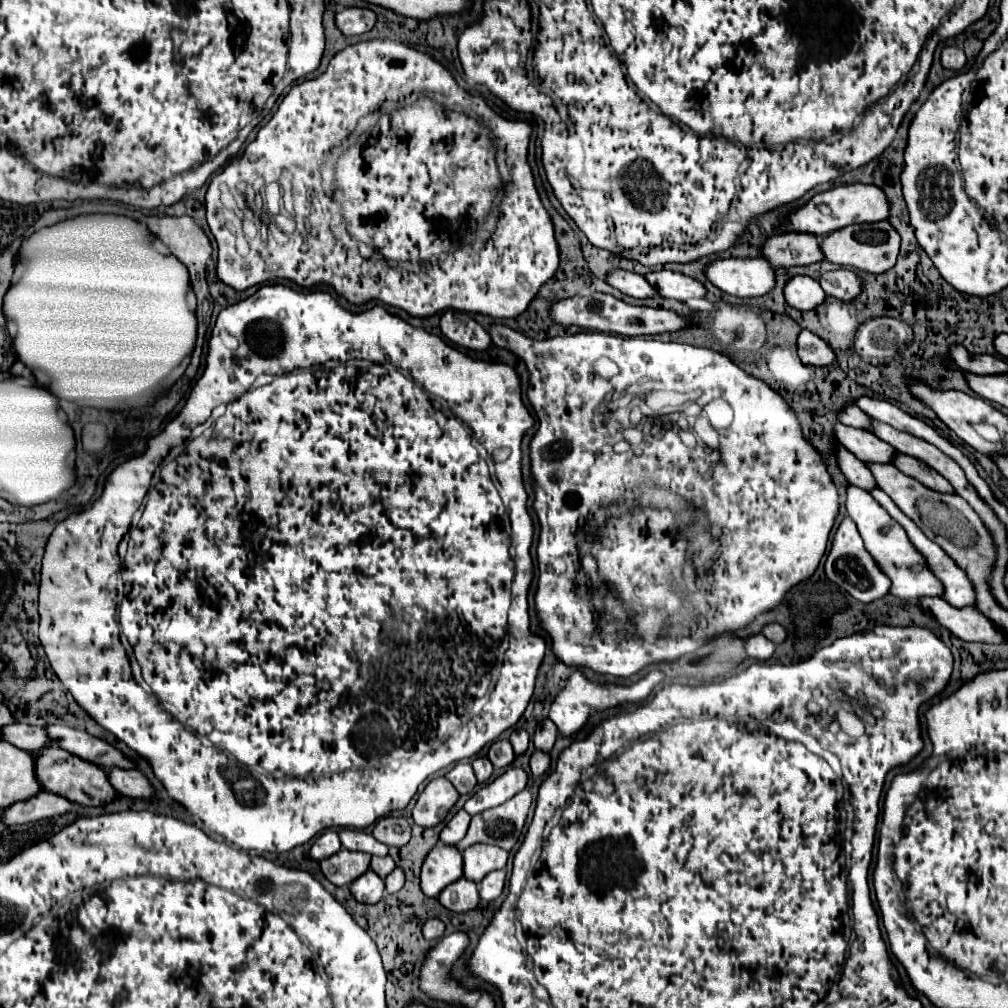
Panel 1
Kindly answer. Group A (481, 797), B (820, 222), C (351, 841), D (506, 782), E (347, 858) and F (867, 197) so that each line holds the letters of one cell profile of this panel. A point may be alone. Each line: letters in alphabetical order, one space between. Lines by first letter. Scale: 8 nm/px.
A D
B F
C
E

